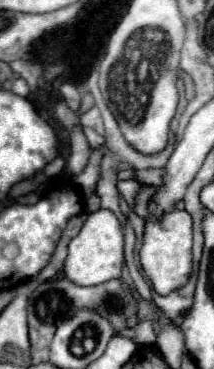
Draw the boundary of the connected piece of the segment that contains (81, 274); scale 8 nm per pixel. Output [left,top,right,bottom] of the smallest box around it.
[63,209,123,285]

